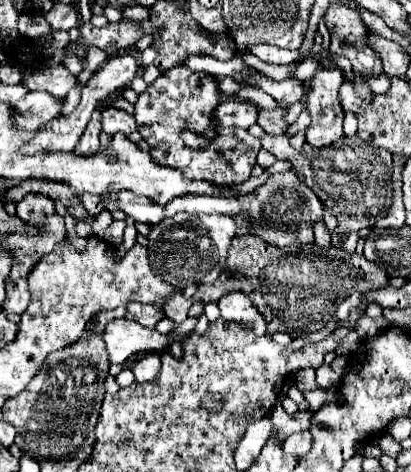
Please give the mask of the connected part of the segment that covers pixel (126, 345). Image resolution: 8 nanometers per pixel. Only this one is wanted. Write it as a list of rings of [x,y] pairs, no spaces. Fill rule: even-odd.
[[[125,318],[109,322],[103,330],[103,340],[111,364],[123,364],[131,356],[143,352],[161,352],[169,344],[169,336],[163,336],[157,330],[145,328],[139,322]]]

